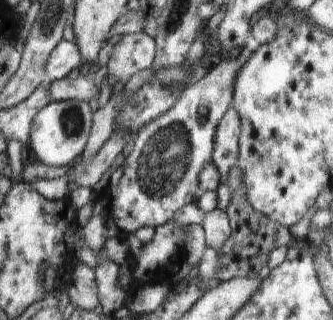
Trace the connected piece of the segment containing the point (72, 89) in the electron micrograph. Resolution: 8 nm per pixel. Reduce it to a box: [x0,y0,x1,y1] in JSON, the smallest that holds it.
[48,74,99,104]

